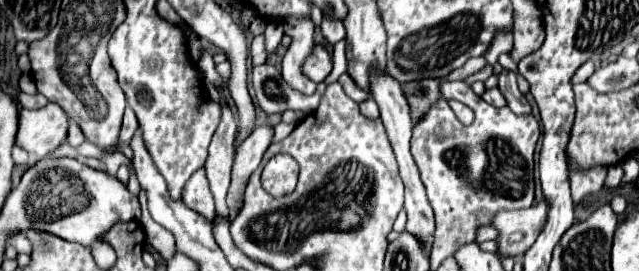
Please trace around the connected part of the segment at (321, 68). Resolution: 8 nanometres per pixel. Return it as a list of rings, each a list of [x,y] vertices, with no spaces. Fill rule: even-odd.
[[[320,43],[314,45],[314,53],[310,53],[310,57],[306,57],[306,63],[302,63],[302,73],[306,73],[306,77],[310,77],[310,81],[314,83],[322,83],[332,71],[332,57],[328,53],[328,49]]]

